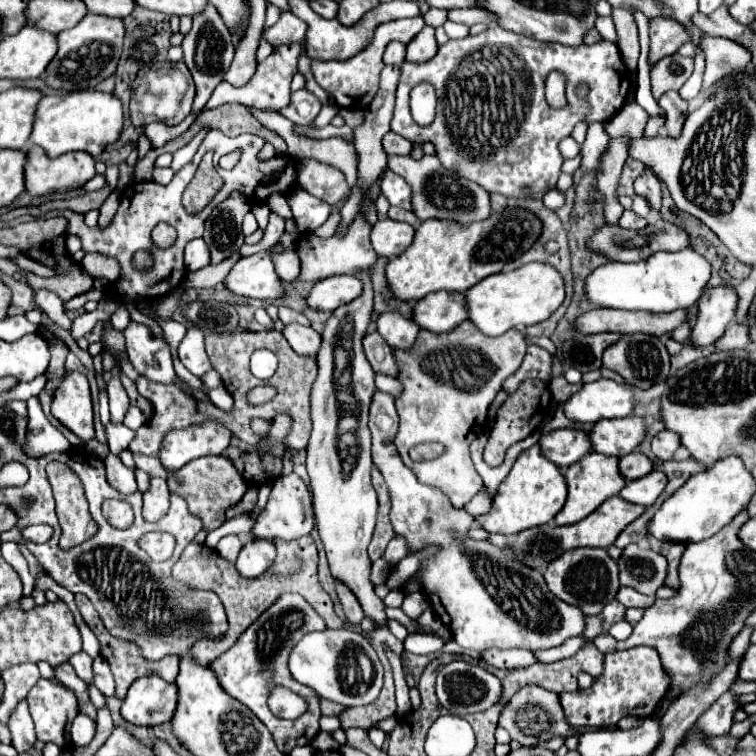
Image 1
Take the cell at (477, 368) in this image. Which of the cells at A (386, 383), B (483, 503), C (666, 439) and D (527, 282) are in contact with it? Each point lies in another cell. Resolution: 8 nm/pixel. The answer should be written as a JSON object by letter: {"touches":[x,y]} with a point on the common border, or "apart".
{"A":{"touches":[402,387]},"B":{"touches":[473,496]},"C":"apart","D":{"touches":[483,333]}}

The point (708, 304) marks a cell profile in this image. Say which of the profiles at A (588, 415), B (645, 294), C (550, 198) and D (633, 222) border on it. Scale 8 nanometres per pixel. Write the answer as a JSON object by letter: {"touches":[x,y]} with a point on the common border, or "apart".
{"A":"apart","B":{"touches":[701,294]},"C":"apart","D":"apart"}

